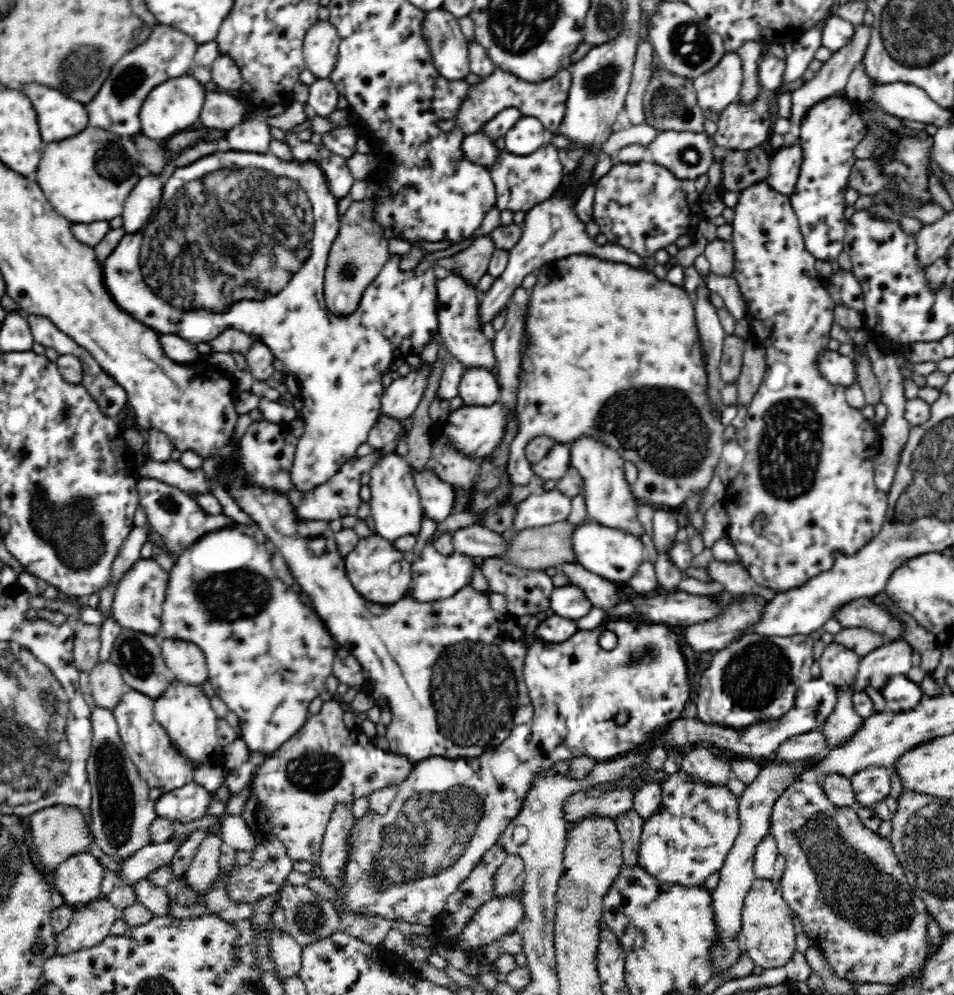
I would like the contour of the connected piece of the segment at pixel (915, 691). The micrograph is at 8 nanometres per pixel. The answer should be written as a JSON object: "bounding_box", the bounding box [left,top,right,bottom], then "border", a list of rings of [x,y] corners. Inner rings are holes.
{"bounding_box":[880,675,923,714],"border":[[[904,675],[892,676],[880,691],[885,711],[902,714],[916,707],[923,698],[921,688],[907,680]]]}

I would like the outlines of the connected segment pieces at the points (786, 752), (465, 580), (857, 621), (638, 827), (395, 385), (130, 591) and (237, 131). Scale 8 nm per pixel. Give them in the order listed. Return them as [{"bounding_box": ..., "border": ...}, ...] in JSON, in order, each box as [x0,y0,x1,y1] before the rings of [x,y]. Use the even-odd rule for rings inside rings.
[{"bounding_box":[772,728,827,763],"border":[[[824,728],[815,729],[784,742],[775,750],[772,758],[789,763],[806,761],[822,755],[827,748],[827,741]]]},{"bounding_box":[411,516,476,602],"border":[[[427,516],[423,518],[419,536],[412,550],[412,587],[411,595],[420,602],[430,602],[430,600],[442,600],[454,596],[457,590],[471,584],[476,568],[476,561],[468,554],[462,554],[455,550],[450,554],[440,554],[435,549],[434,539],[438,528],[438,523]]]},{"bounding_box":[832,598,902,642],"border":[[[856,598],[842,604],[832,612],[832,618],[838,621],[842,628],[865,626],[878,634],[886,634],[890,642],[902,636],[902,624],[894,621],[887,611],[875,606],[868,598]]]},{"bounding_box":[613,809,645,866],"border":[[[634,809],[627,810],[613,818],[622,839],[623,866],[638,865],[638,851],[641,841],[641,832],[645,823],[644,818]]]},{"bounding_box":[379,363,432,421],"border":[[[424,363],[419,371],[411,370],[407,376],[393,380],[383,389],[379,416],[398,421],[410,418],[422,400],[430,370],[432,365]]]},{"bounding_box":[81,559,169,637],"border":[[[154,559],[136,560],[134,564],[123,574],[123,577],[116,584],[112,602],[110,602],[110,610],[108,614],[103,614],[101,610],[92,607],[84,607],[81,610],[81,622],[101,624],[107,619],[106,615],[112,617],[112,621],[120,624],[124,629],[132,629],[148,636],[159,637],[161,627],[161,612],[165,601],[165,592],[168,587],[169,574],[166,573],[158,562]]]},{"bounding_box":[226,109,272,152],"border":[[[255,109],[251,117],[234,126],[232,130],[228,129],[226,144],[228,150],[238,152],[269,152],[268,144],[272,140],[270,127],[264,121],[265,113],[262,109]]]}]

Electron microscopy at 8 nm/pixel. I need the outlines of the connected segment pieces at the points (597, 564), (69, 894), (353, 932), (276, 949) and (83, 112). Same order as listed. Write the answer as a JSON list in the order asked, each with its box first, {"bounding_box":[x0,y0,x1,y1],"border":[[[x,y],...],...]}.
[{"bounding_box":[572,521,647,586],"border":[[[586,521],[583,525],[577,525],[572,542],[578,563],[586,570],[621,586],[628,584],[630,578],[640,568],[640,564],[647,560],[640,537],[627,530],[610,528],[598,522]]]},{"bounding_box":[51,853,103,910],"border":[[[78,853],[68,857],[51,875],[64,904],[76,910],[102,897],[103,864],[92,853]]]},{"bounding_box":[340,913,392,946],"border":[[[344,913],[340,917],[346,929],[345,932],[366,944],[380,946],[392,929],[392,921],[383,916]]]},{"bounding_box":[270,928,302,979],"border":[[[271,928],[270,938],[271,959],[276,967],[276,972],[284,979],[297,976],[301,968],[302,945],[292,936],[278,928]]]},{"bounding_box":[22,82,89,142],"border":[[[34,82],[26,84],[22,92],[32,100],[34,110],[38,112],[38,124],[44,142],[76,136],[89,124],[86,106],[54,88]]]}]

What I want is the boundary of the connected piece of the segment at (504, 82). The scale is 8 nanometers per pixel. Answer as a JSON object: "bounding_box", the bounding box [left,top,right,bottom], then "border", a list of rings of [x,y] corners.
{"bounding_box":[438,67,570,135],"border":[[[496,67],[494,72],[484,80],[468,85],[466,98],[462,100],[456,116],[448,120],[441,120],[438,122],[438,126],[444,132],[458,129],[465,135],[474,134],[482,130],[483,125],[488,120],[492,120],[492,116],[496,116],[504,108],[514,107],[524,116],[537,118],[545,129],[554,132],[558,128],[558,124],[562,122],[562,118],[564,118],[568,88],[570,88],[569,69],[558,71],[548,80],[530,83]]]}

